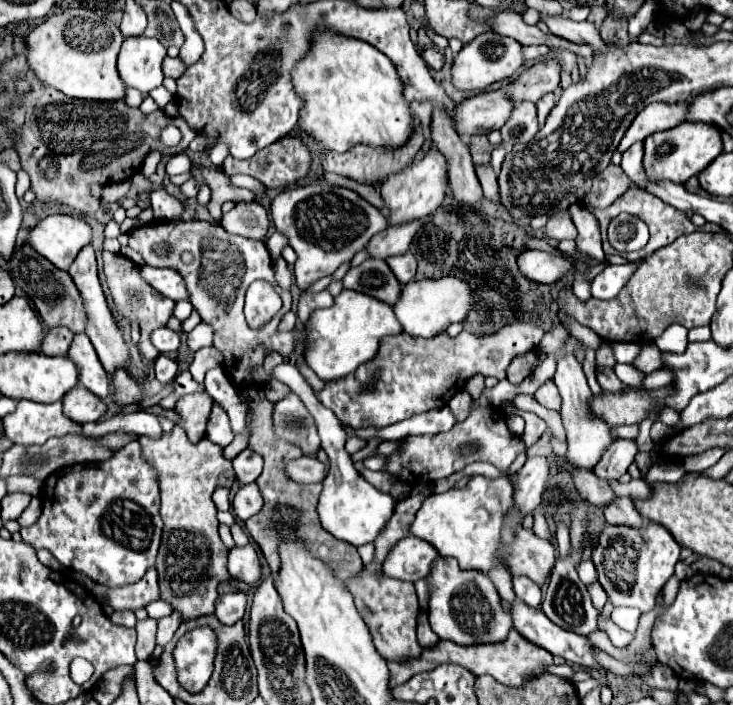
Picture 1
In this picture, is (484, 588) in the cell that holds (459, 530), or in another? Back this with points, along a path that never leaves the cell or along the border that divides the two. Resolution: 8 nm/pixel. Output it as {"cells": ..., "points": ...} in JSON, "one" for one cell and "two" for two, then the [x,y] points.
{"cells":"two","points":[[441,556],[453,557],[455,560],[457,560],[460,569],[466,571],[480,571],[480,573],[485,573],[488,575]]}

